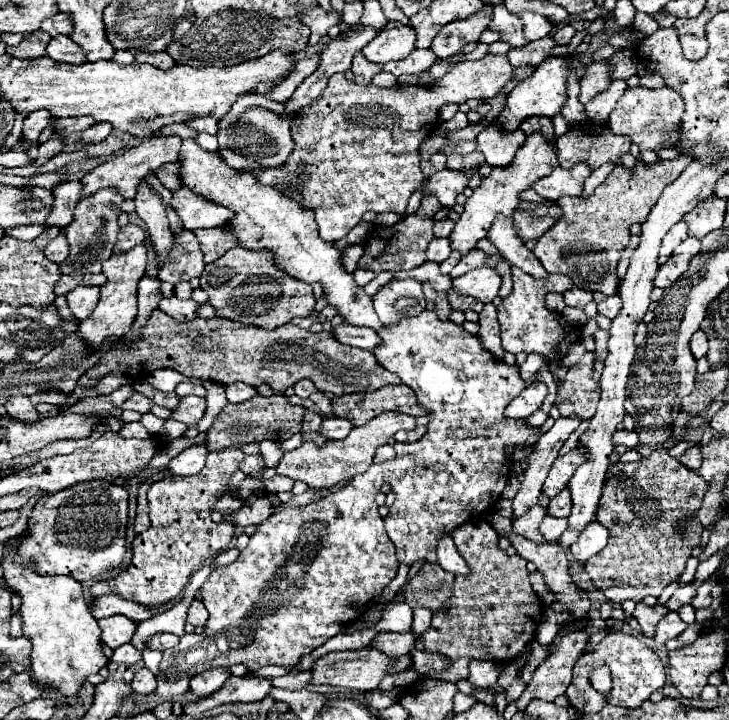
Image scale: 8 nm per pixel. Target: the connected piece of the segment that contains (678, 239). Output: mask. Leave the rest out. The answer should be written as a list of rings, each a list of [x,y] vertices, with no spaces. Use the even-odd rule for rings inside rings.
[[[678,221],[678,223],[666,233],[666,237],[662,239],[662,249],[660,249],[660,259],[658,259],[658,263],[664,263],[664,261],[672,255],[674,247],[676,247],[678,243],[682,243],[686,237],[688,237],[688,227],[684,225],[684,221]]]

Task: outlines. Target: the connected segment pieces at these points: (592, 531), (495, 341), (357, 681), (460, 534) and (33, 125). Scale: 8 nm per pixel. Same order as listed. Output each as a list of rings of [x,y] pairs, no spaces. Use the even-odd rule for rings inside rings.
[[[592,521],[580,533],[578,541],[570,547],[570,551],[572,551],[572,557],[576,561],[586,563],[590,557],[594,557],[596,553],[600,553],[606,543],[608,543],[608,529],[604,529],[598,521]]]
[[[492,303],[484,305],[484,309],[480,311],[480,331],[478,337],[482,339],[484,347],[494,353],[496,357],[504,357],[504,349],[500,345],[500,327],[498,327],[498,319],[496,319],[496,307]]]
[[[366,647],[366,649],[356,649],[356,651],[340,651],[340,653],[328,653],[320,657],[314,667],[312,667],[312,683],[314,685],[336,685],[336,687],[350,687],[356,691],[372,693],[378,689],[380,681],[386,677],[390,671],[392,663],[396,659],[386,655],[384,651]]]
[[[468,521],[462,523],[458,529],[452,531],[452,539],[460,551],[460,555],[466,559],[470,567],[470,575],[466,577],[456,577],[454,581],[454,595],[448,605],[444,605],[442,611],[434,613],[432,623],[428,631],[422,633],[422,643],[424,651],[430,653],[442,653],[452,661],[452,667],[444,671],[442,675],[434,675],[434,679],[444,679],[456,683],[458,679],[468,677],[468,661],[470,659],[486,659],[494,661],[498,665],[510,663],[510,659],[516,659],[520,653],[524,653],[526,643],[530,643],[534,631],[536,631],[536,621],[542,621],[542,599],[534,593],[528,577],[528,561],[522,559],[520,555],[508,555],[506,551],[500,549],[496,541],[496,531],[490,527],[488,521]]]
[[[36,111],[36,113],[30,113],[26,119],[24,119],[24,129],[22,129],[22,137],[26,141],[36,141],[40,131],[50,123],[50,115],[48,111]]]

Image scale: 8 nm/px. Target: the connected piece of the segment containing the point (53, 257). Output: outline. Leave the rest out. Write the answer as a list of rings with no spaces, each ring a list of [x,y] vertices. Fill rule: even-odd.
[[[60,233],[54,241],[50,241],[50,243],[46,245],[44,255],[46,255],[50,261],[58,263],[58,265],[68,257],[68,241],[66,241],[64,233]]]

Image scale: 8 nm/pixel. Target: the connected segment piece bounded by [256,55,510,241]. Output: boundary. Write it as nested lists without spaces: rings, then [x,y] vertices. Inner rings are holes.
[[[486,55],[478,61],[456,63],[444,77],[436,79],[432,87],[420,85],[394,85],[390,89],[374,85],[356,85],[336,73],[328,79],[328,87],[322,97],[312,105],[302,109],[292,119],[292,139],[294,151],[288,155],[286,165],[264,167],[256,173],[262,185],[274,185],[286,197],[292,197],[304,209],[312,209],[320,237],[324,241],[336,241],[346,237],[354,225],[360,223],[366,211],[394,211],[398,215],[406,213],[408,199],[414,189],[420,187],[424,175],[420,171],[420,143],[428,137],[430,129],[438,123],[438,111],[446,103],[464,103],[466,99],[492,99],[502,85],[510,79],[510,63],[506,55]]]

